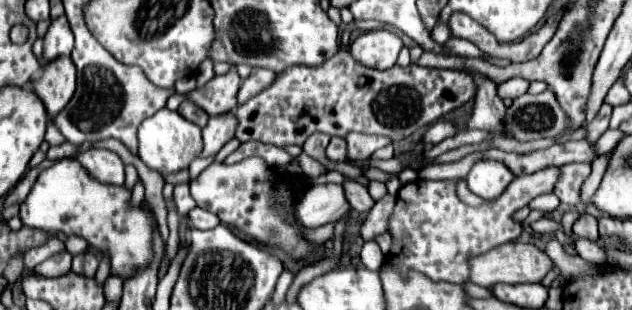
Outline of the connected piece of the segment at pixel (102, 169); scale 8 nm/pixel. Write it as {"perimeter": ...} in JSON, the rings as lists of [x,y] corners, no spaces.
{"perimeter":[[[90,148],[86,152],[80,152],[76,160],[86,168],[86,172],[108,186],[122,186],[124,184],[124,164],[122,160],[110,152],[110,150],[98,150]]]}

